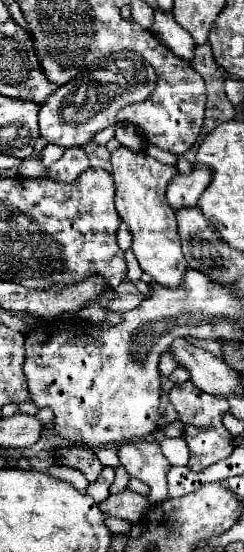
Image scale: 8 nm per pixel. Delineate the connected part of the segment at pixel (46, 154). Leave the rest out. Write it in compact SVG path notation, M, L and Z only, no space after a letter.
M46 145L46 149L42 151L40 161L42 161L46 167L50 167L54 161L58 161L58 159L62 157L62 153L64 153L64 147L60 147L60 145Z

